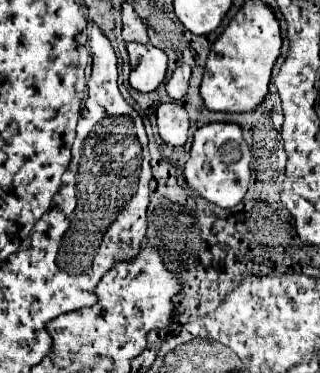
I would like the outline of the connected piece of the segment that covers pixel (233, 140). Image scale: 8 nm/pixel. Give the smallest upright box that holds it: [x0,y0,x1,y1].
[185,122,251,208]

